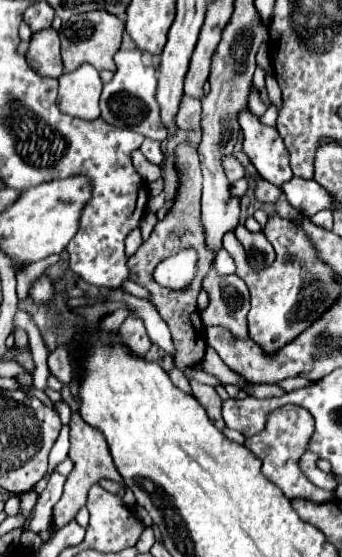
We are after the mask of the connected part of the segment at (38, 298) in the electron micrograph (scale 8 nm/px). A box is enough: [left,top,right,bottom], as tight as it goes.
[31,277,55,303]

